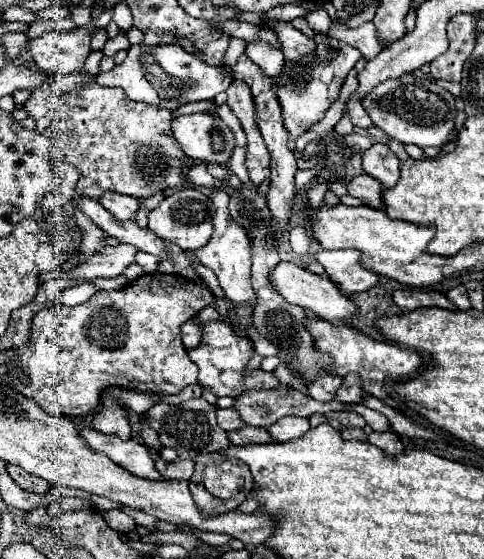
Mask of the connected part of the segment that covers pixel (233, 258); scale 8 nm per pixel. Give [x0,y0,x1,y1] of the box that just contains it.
[195,187,257,307]

